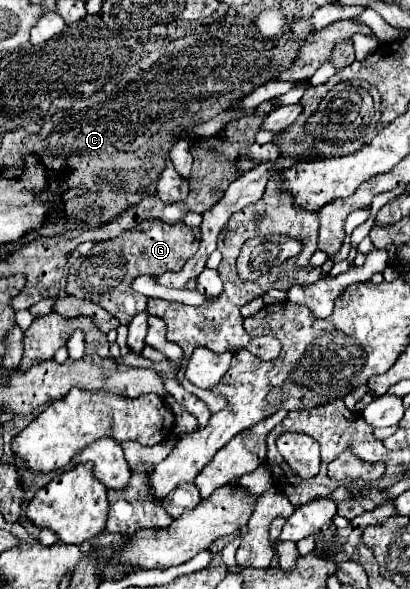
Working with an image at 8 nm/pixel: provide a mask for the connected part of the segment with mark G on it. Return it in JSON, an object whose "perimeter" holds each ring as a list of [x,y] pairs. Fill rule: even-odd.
{"perimeter":[[[146,219],[142,223],[138,223],[134,229],[128,229],[124,231],[122,235],[118,235],[116,239],[110,239],[110,241],[98,241],[90,253],[86,257],[78,257],[72,265],[70,265],[70,273],[68,273],[68,285],[66,285],[66,291],[68,295],[74,295],[74,297],[82,297],[82,299],[90,299],[94,303],[98,303],[100,307],[104,307],[106,311],[110,311],[120,323],[130,323],[132,317],[138,313],[138,311],[144,311],[146,309],[146,297],[140,297],[140,295],[134,295],[132,287],[130,287],[130,281],[138,275],[158,275],[158,273],[164,273],[164,271],[180,271],[182,265],[198,251],[200,247],[200,239],[202,239],[202,231],[200,227],[188,227],[184,223],[174,223],[174,225],[168,225],[160,219]]]}

